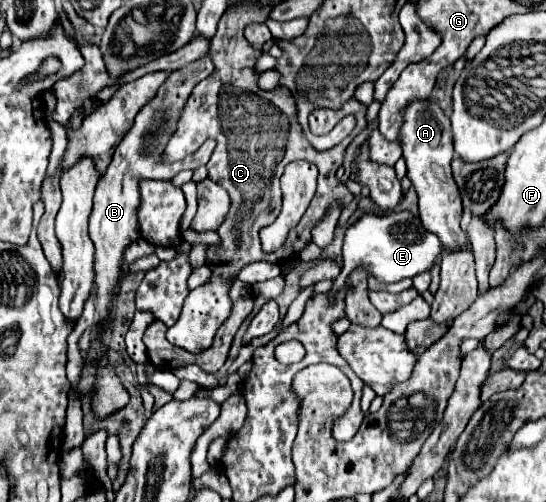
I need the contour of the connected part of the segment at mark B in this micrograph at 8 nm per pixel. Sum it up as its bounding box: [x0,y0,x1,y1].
[89,56,217,326]

